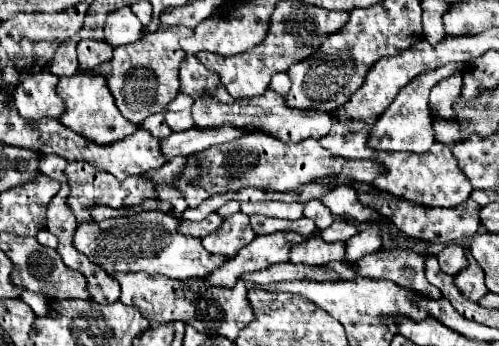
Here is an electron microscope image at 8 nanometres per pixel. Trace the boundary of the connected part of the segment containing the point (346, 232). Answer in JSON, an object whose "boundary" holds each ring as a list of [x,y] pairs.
{"boundary":[[[336,220],[330,228],[320,230],[320,238],[324,238],[326,242],[338,242],[338,240],[346,242],[354,234],[358,234],[358,226],[354,226],[352,222],[346,222],[346,220]]]}

